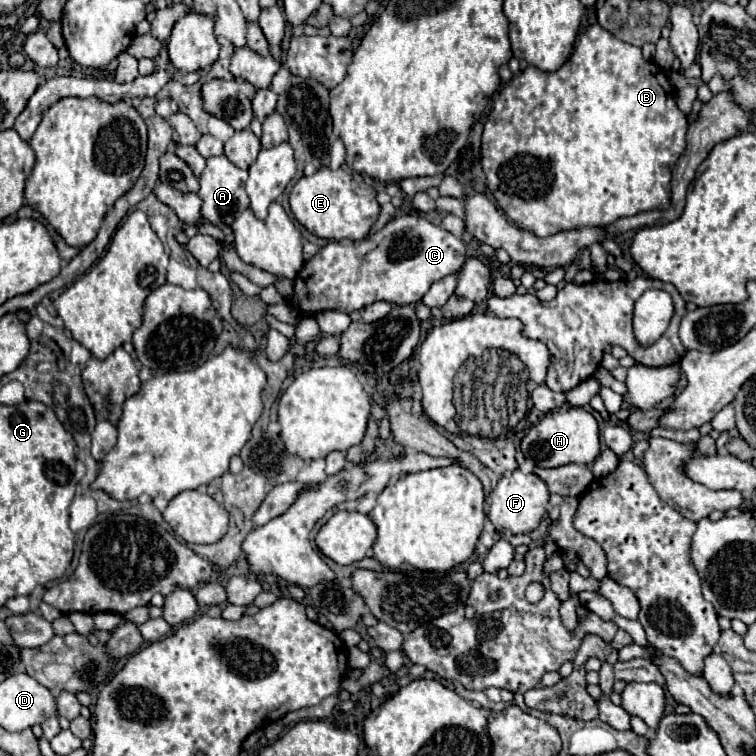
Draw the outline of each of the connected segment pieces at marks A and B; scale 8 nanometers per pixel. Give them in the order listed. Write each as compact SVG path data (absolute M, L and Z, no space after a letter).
M226 156L208 158L206 168L200 176L200 190L198 190L198 196L202 198L202 218L216 224L218 228L230 226L232 220L250 206L248 194L244 190L246 178L248 178L248 172L242 168L236 168L232 162L228 162Z
M598 24L590 26L576 42L572 58L556 70L556 72L540 72L538 68L528 66L524 72L514 76L506 88L498 94L492 112L486 118L484 134L481 140L481 165L488 180L488 188L496 198L498 206L506 212L506 216L518 226L536 236L552 236L564 230L578 230L588 226L610 226L620 218L636 216L648 210L664 210L670 204L670 176L676 160L686 148L686 132L688 132L688 118L676 106L676 92L674 86L668 82L666 74L654 66L650 60L642 58L642 50L616 40L608 30L600 28Z

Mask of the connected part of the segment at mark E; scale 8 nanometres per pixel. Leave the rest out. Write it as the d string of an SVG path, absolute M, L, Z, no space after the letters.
M320 168L314 176L302 176L294 188L290 190L290 208L294 218L314 236L318 238L326 238L326 240L362 240L368 236L372 224L376 222L378 214L380 214L380 206L376 202L376 190L372 186L368 186L364 180L356 178L352 172L348 172L346 168L340 170L330 170L330 168Z

